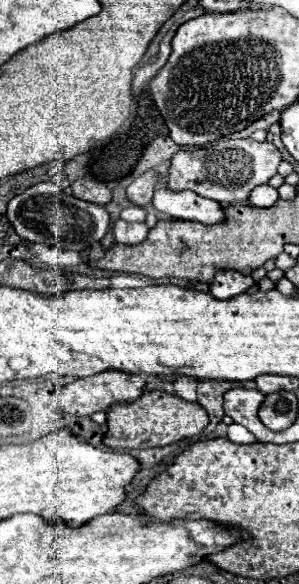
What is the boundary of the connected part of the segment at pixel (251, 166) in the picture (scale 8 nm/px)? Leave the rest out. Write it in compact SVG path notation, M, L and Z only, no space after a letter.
M252 138L222 140L214 146L204 146L196 150L178 150L170 160L170 170L166 174L166 184L170 190L192 190L200 196L218 200L228 206L234 202L248 200L256 186L266 184L278 170L282 154L270 142L254 142Z

